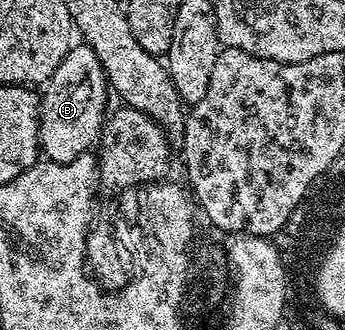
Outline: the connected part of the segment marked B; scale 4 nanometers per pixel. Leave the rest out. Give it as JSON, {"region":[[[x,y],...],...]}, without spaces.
{"region":[[[75,43],[65,59],[61,59],[57,71],[53,71],[50,81],[46,82],[46,89],[47,94],[44,92],[41,97],[39,147],[46,160],[69,163],[77,159],[80,153],[88,152],[92,148],[90,145],[94,146],[100,140],[105,114],[108,112],[107,73],[90,45]]]}

